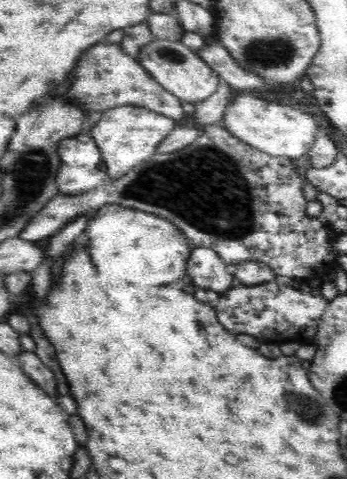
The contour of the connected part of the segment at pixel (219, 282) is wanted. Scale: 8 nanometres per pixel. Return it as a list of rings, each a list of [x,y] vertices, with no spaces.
[[[193,245],[187,261],[187,275],[192,285],[217,293],[237,284],[225,261],[212,249]]]

